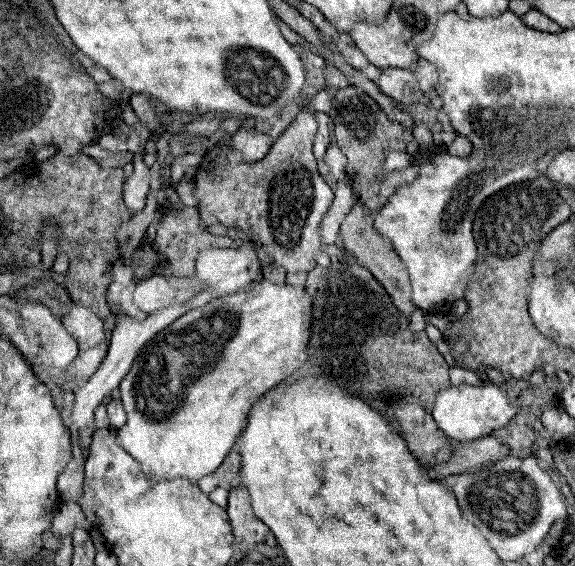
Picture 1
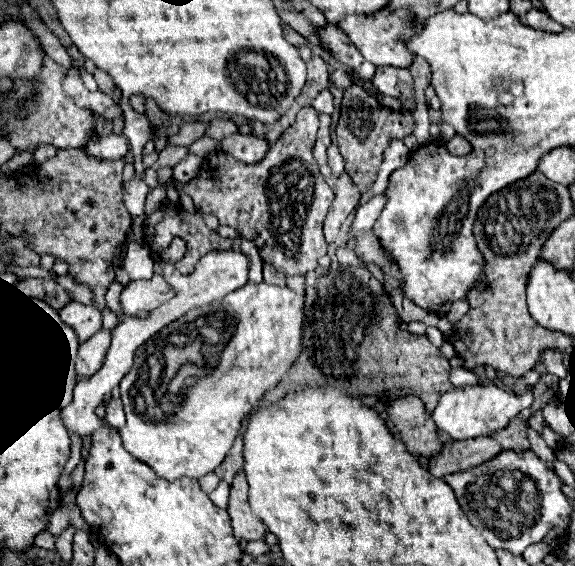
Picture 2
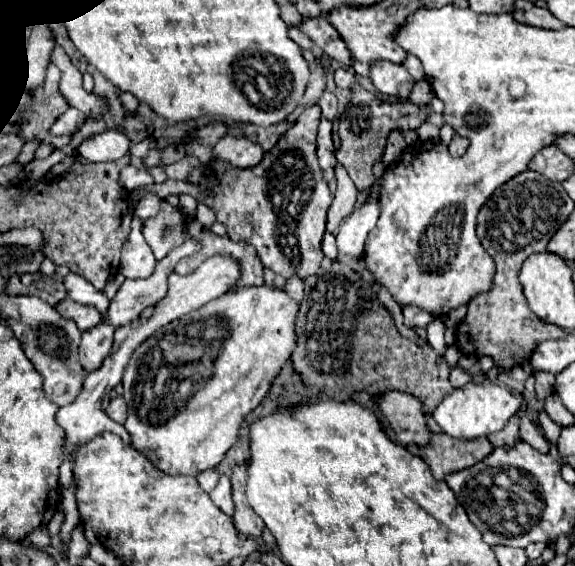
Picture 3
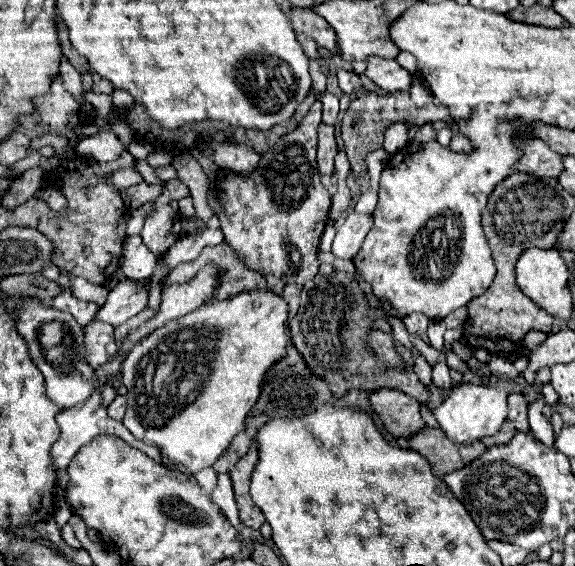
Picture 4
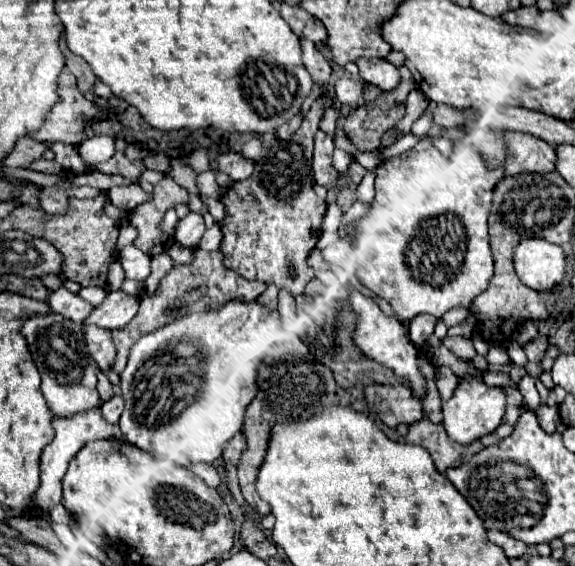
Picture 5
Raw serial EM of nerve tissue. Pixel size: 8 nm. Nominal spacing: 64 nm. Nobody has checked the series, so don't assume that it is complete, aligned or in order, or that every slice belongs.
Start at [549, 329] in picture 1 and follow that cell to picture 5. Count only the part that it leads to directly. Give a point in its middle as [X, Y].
[539, 264]

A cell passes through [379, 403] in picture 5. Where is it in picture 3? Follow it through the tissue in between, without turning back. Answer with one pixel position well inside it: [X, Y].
[405, 413]

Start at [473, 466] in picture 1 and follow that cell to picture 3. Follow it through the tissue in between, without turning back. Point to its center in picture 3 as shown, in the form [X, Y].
[445, 455]

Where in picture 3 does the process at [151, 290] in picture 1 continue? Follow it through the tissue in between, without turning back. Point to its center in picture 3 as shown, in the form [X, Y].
[135, 295]

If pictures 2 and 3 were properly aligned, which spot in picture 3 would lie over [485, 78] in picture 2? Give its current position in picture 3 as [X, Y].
[485, 78]

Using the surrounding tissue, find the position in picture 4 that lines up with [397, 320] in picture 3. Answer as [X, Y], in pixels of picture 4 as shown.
[397, 320]

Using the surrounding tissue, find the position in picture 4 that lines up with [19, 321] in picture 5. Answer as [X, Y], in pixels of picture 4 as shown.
[22, 318]

